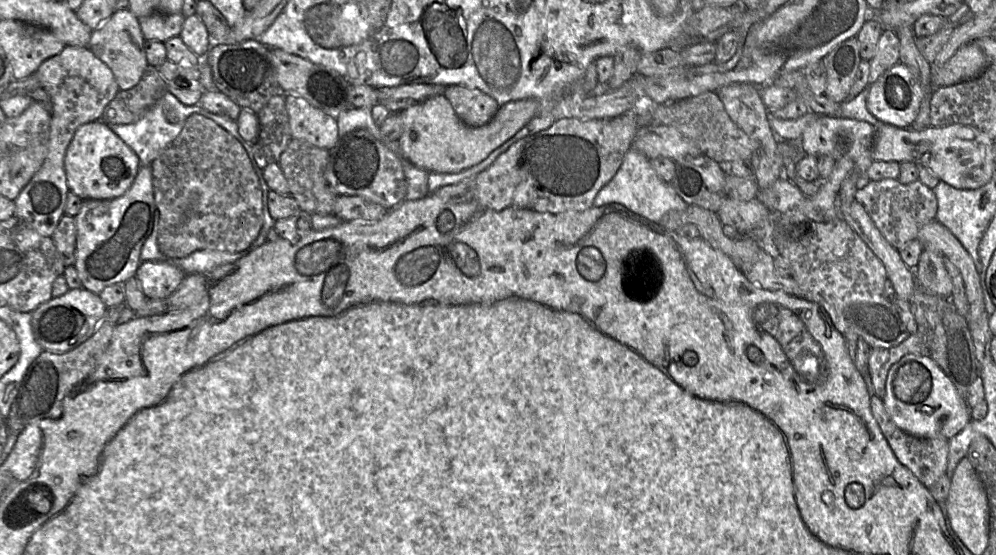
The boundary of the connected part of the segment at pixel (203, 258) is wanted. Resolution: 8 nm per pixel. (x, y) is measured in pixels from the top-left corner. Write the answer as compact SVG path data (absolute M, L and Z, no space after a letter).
M246 249L241 252L235 253L218 250L196 250L182 258L165 257L165 261L175 264L179 268L181 268L186 274L204 273L218 265L234 262L246 255L248 255Z

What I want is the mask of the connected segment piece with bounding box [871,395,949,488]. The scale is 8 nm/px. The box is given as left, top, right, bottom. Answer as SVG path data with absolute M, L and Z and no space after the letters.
M877 395L871 397L871 410L898 461L906 466L922 484L929 488L946 473L949 454L948 439L945 437L921 438L906 433L892 421L882 398Z

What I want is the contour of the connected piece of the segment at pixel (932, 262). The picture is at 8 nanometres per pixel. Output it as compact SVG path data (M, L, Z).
M923 249L914 269L916 285L929 294L950 298L952 281L943 258L937 253Z

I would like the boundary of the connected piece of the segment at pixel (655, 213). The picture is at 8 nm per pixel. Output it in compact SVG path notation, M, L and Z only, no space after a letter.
M632 147L626 152L616 174L595 197L593 207L606 204L621 204L635 215L653 222L660 221L670 210L684 210L687 207L686 202L677 194L672 184L664 181L655 172L650 159Z

